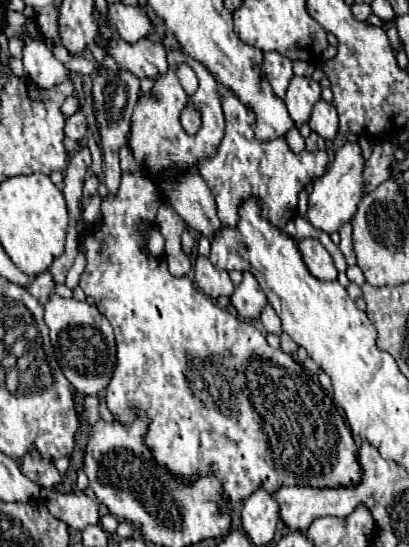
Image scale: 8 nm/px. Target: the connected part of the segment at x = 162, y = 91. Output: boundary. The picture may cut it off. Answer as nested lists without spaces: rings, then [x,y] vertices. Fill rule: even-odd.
[[[169,50],[167,64],[169,64],[169,70],[157,78],[151,92],[139,96],[139,102],[133,112],[131,132],[129,132],[129,150],[133,158],[143,166],[143,170],[149,172],[151,176],[159,176],[169,170],[181,176],[183,172],[195,168],[201,160],[217,154],[217,148],[225,136],[225,116],[221,116],[221,94],[213,74],[205,66],[201,66],[201,62],[189,58],[181,50]],[[181,62],[187,62],[199,78],[199,88],[193,96],[187,96],[177,80],[175,68]],[[189,104],[193,104],[193,108],[201,114],[201,128],[193,136],[187,134],[181,126],[181,112]]]

